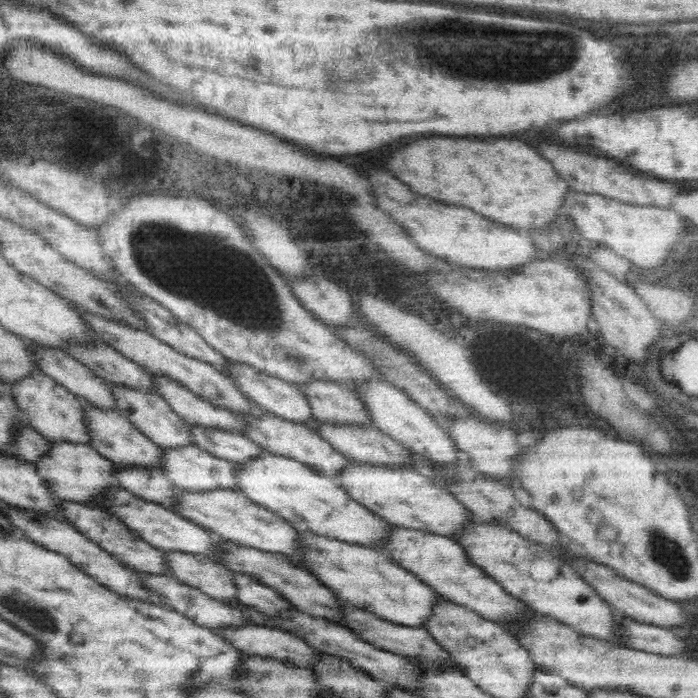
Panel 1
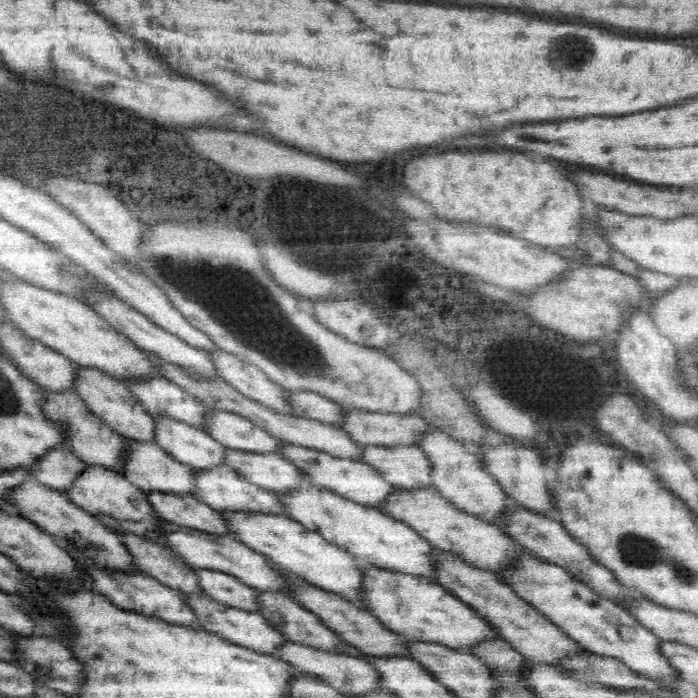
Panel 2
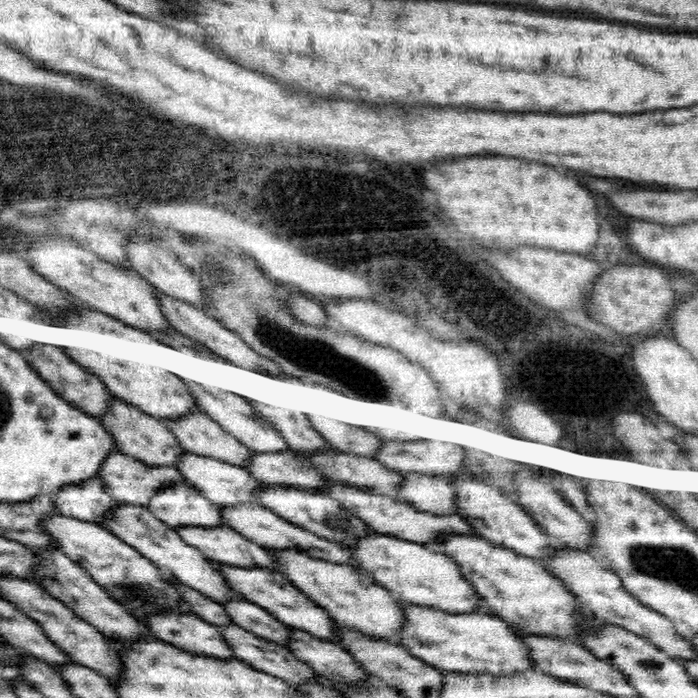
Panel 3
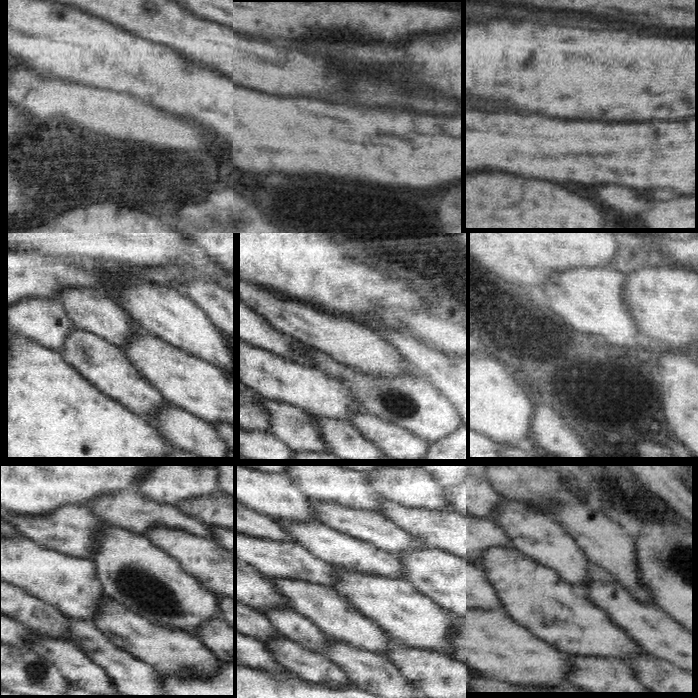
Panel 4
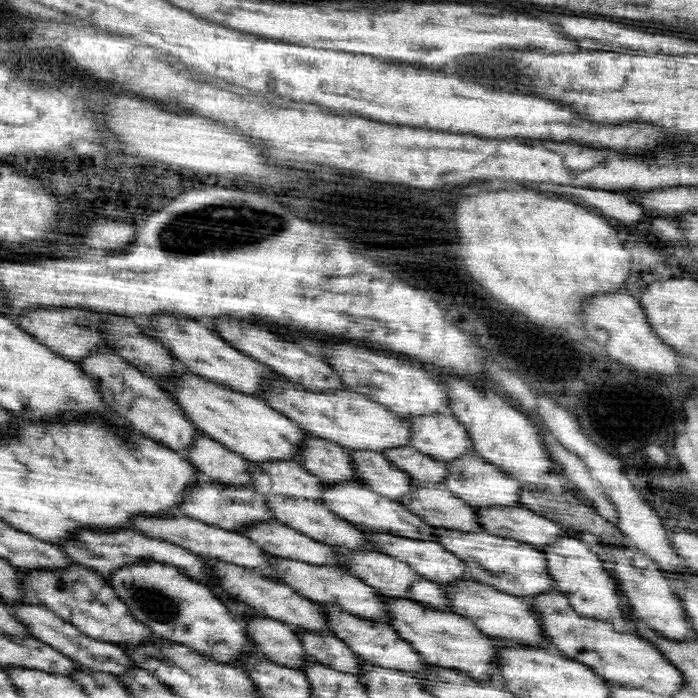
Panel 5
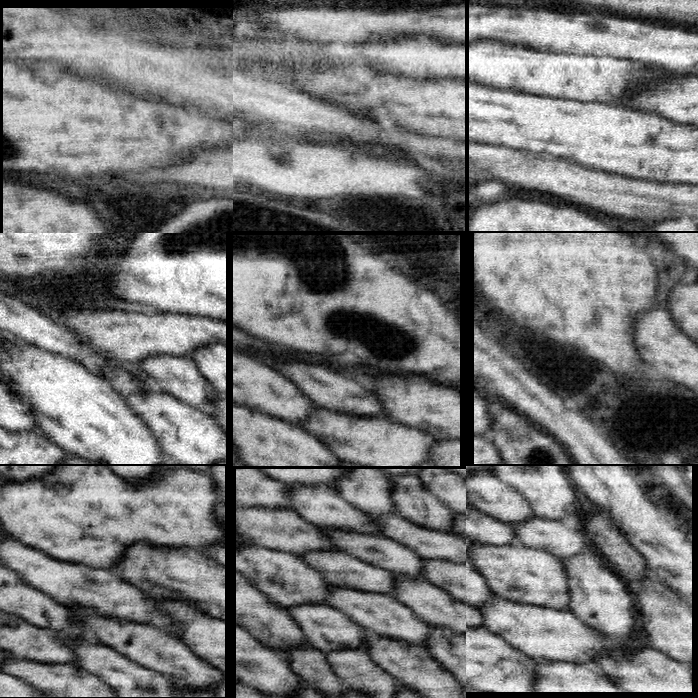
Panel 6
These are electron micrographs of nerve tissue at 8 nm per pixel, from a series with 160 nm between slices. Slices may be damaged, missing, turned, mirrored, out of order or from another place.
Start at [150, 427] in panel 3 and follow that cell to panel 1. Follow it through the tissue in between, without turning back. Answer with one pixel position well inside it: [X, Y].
[58, 364]

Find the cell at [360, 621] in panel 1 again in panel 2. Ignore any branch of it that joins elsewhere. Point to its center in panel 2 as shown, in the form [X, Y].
[464, 674]

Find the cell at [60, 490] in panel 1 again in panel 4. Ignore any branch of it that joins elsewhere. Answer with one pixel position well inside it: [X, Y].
[217, 570]

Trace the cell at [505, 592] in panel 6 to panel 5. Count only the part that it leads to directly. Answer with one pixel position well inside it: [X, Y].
[520, 569]

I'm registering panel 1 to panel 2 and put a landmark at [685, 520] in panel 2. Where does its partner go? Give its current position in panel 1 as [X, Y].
[685, 520]

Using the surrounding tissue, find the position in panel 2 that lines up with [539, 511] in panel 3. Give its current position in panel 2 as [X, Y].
[541, 503]

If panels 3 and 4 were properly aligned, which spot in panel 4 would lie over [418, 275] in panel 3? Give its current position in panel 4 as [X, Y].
[422, 282]

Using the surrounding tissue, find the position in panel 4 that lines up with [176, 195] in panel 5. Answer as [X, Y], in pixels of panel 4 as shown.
[184, 195]

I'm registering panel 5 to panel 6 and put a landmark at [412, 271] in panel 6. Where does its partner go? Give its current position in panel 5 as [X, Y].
[418, 269]

